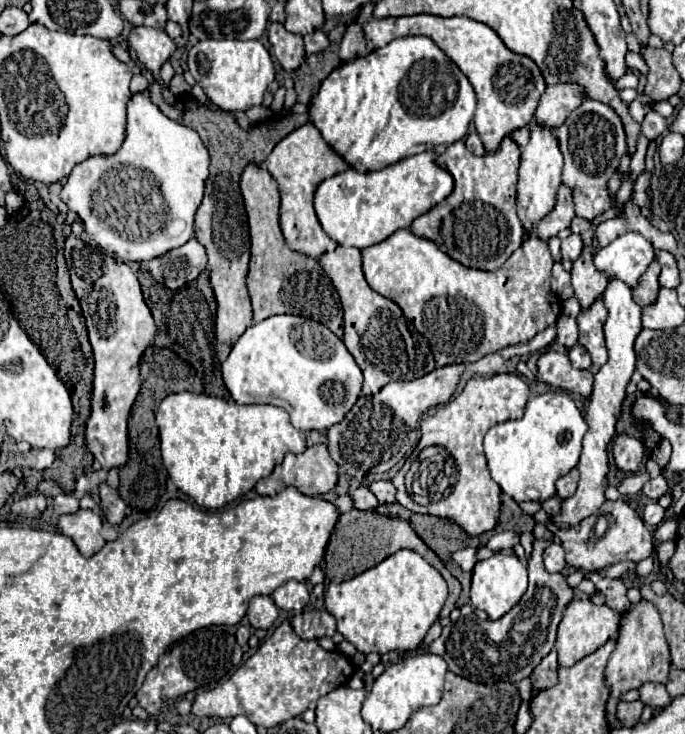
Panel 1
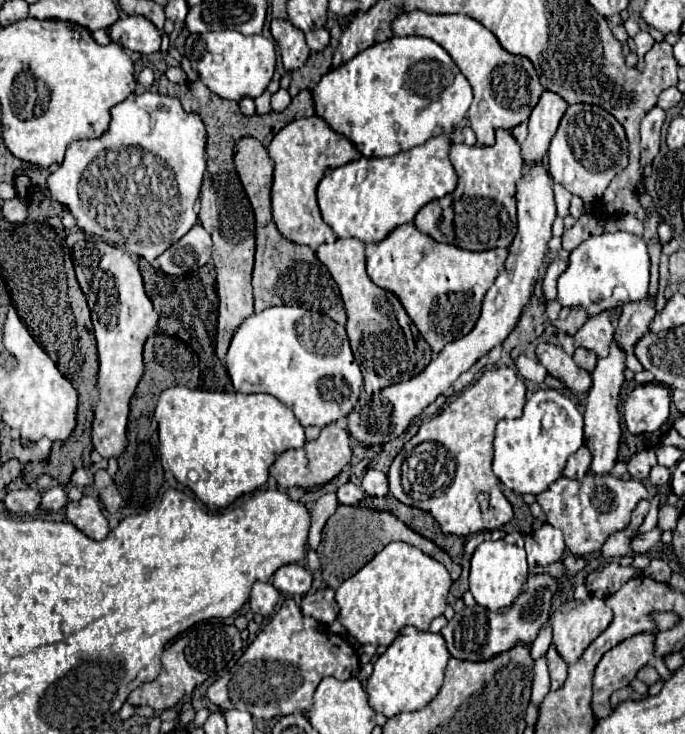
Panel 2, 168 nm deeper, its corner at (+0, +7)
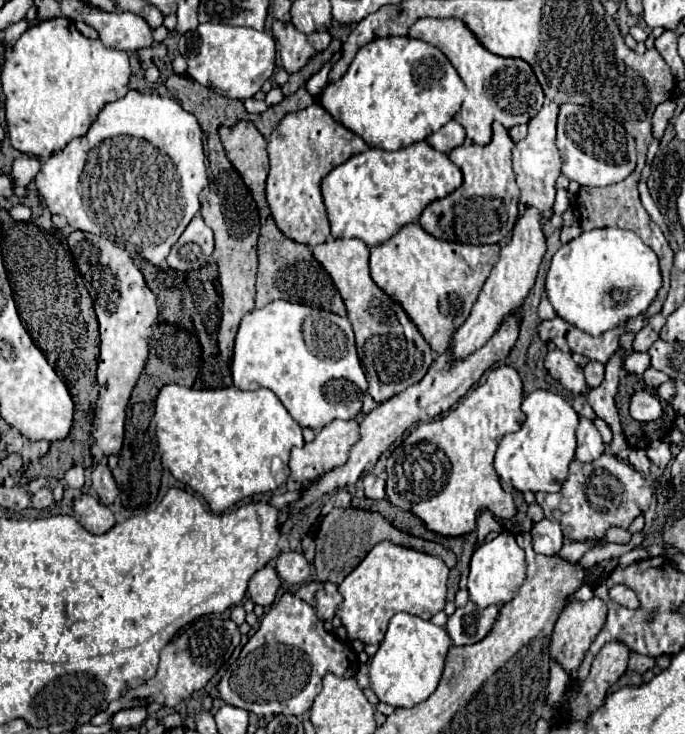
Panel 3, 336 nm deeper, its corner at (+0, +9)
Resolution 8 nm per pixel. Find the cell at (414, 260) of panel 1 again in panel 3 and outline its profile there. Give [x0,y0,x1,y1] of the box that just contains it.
[371,225,501,353]

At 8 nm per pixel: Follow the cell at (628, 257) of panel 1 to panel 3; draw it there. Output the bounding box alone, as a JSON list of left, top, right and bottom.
[545,227,661,335]

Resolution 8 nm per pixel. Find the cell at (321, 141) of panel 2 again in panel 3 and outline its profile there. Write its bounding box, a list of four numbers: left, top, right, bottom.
[267,103,369,247]

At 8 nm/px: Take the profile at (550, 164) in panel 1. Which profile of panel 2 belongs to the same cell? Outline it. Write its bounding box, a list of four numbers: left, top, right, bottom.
[349,161,557,447]

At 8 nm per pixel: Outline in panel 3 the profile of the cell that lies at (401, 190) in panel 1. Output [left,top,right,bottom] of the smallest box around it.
[321,141,461,247]

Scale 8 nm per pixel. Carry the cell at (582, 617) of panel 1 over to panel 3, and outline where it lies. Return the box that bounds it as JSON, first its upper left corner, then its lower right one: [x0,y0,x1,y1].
[551,597,607,673]

